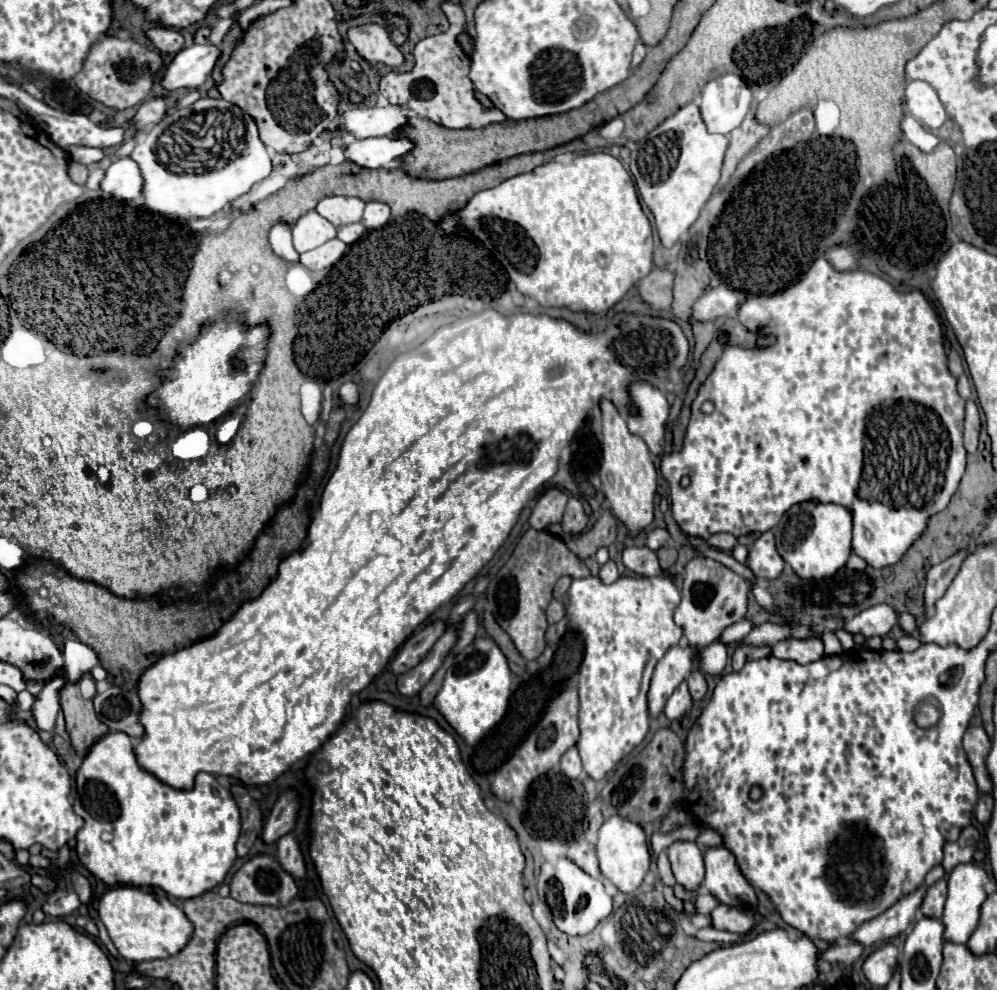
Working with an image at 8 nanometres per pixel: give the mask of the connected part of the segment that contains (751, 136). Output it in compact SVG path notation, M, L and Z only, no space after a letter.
M753 104L751 114L743 120L743 124L729 134L729 150L727 150L727 154L725 154L723 172L721 172L721 182L719 182L717 190L729 186L731 176L735 174L737 164L739 164L739 162L765 138L765 134L769 132L769 128L763 126L763 124L759 124L753 114L755 114L755 104Z

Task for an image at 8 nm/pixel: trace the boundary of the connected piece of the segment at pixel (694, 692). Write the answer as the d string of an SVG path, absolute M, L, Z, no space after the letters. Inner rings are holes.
M693 670L687 678L687 684L689 684L689 694L693 696L693 700L701 700L707 692L707 682L703 678L703 672L701 670Z

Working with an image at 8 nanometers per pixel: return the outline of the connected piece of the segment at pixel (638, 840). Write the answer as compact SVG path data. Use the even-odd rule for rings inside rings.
M621 816L607 818L603 826L599 828L599 840L595 848L597 848L597 858L599 858L599 870L611 884L615 884L625 894L639 888L651 864L647 836L639 824L629 822Z

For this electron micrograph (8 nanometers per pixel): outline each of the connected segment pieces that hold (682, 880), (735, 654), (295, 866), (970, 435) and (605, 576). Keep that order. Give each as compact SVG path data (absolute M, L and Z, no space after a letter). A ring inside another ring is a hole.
M675 842L667 848L667 854L677 884L681 884L687 892L697 892L705 876L701 848L695 842Z
M739 644L733 652L731 652L731 664L733 670L741 670L741 666L747 660L757 660L761 656L769 656L771 648L769 646L747 646L747 644Z
M285 834L285 836L277 842L277 858L279 858L281 868L285 868L297 882L305 878L303 854L301 854L299 842L295 840L293 834Z
M967 400L965 406L965 448L967 454L975 454L977 442L979 442L979 430L981 430L981 418L977 404L973 400Z
M609 560L607 564L601 566L601 570L599 570L599 580L601 580L603 584L613 584L617 578L619 578L619 572L617 572L615 562Z

